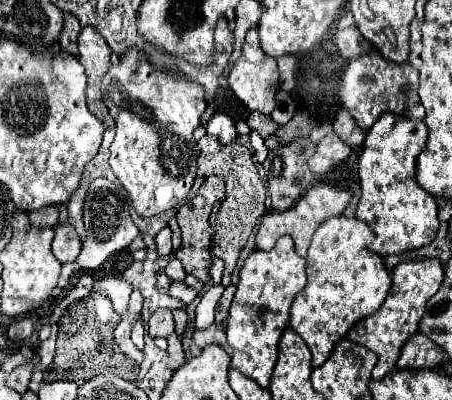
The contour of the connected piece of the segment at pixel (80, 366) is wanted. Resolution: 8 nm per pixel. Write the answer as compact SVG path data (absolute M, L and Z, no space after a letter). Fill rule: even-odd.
M94 294L82 300L76 300L66 310L64 318L60 318L56 356L52 366L44 372L44 382L56 380L72 380L76 384L84 384L98 374L122 376L128 380L138 378L138 366L134 360L126 358L124 352L114 342L114 328L120 322L120 316L114 312L112 302L104 294Z

